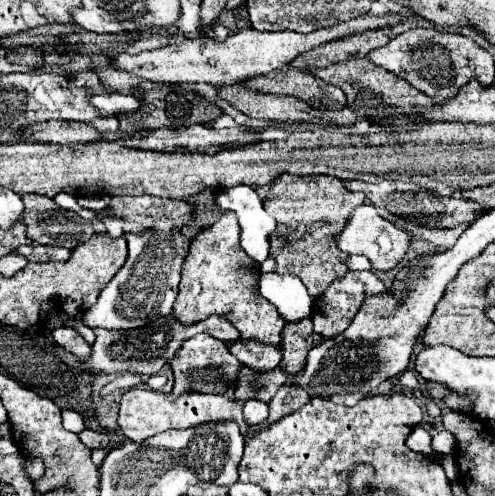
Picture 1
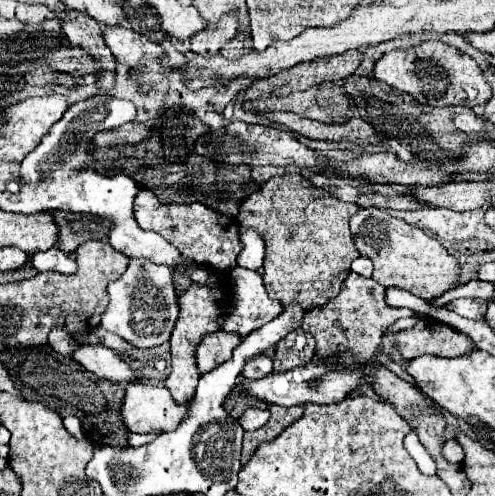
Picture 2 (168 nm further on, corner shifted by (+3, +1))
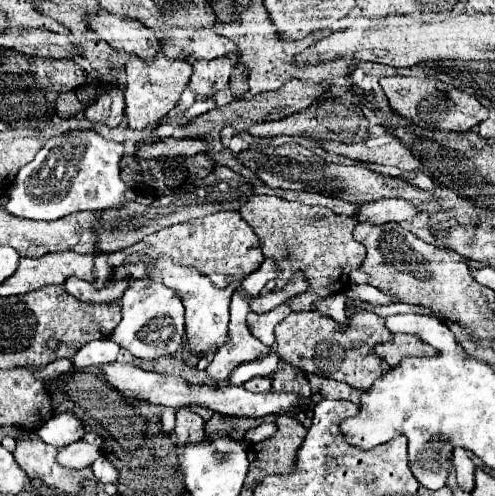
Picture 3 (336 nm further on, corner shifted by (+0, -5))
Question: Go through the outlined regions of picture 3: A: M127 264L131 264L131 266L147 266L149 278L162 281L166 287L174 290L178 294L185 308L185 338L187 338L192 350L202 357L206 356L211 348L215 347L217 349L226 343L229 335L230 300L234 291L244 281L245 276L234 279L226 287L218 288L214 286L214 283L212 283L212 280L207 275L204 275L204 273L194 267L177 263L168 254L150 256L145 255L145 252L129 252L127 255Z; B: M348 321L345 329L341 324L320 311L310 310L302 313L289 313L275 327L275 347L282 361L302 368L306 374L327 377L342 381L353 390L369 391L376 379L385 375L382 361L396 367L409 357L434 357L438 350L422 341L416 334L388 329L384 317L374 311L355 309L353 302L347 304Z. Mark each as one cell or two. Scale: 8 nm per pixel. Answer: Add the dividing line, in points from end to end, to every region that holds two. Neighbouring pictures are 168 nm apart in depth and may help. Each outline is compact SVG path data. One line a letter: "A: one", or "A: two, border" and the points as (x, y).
A: one
B: two, border (395, 331), (390, 340), (381, 342), (374, 349), (384, 360)

